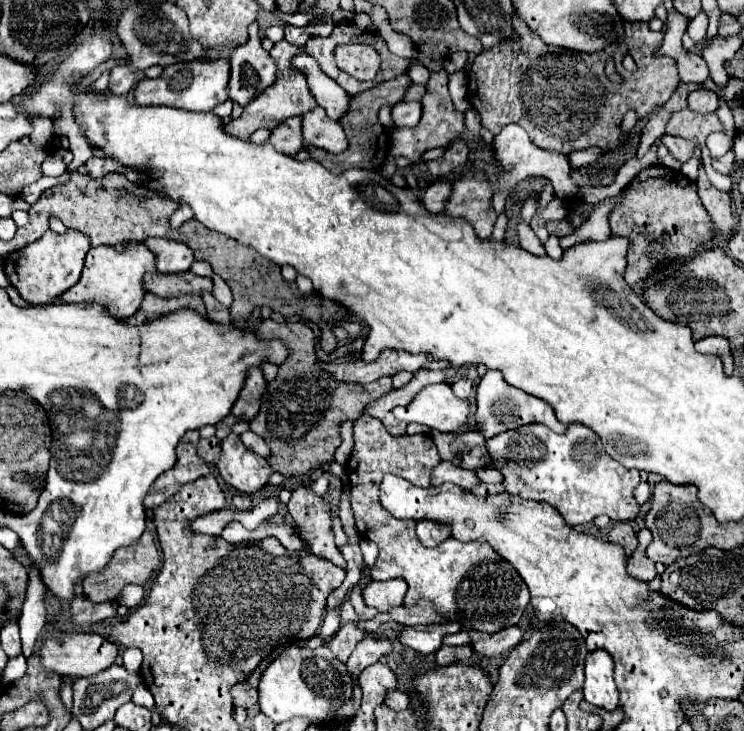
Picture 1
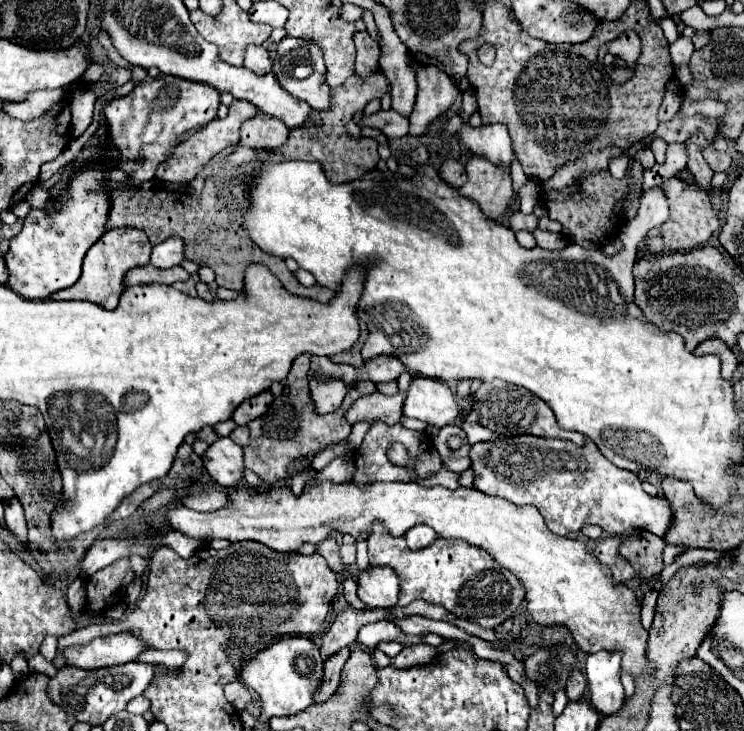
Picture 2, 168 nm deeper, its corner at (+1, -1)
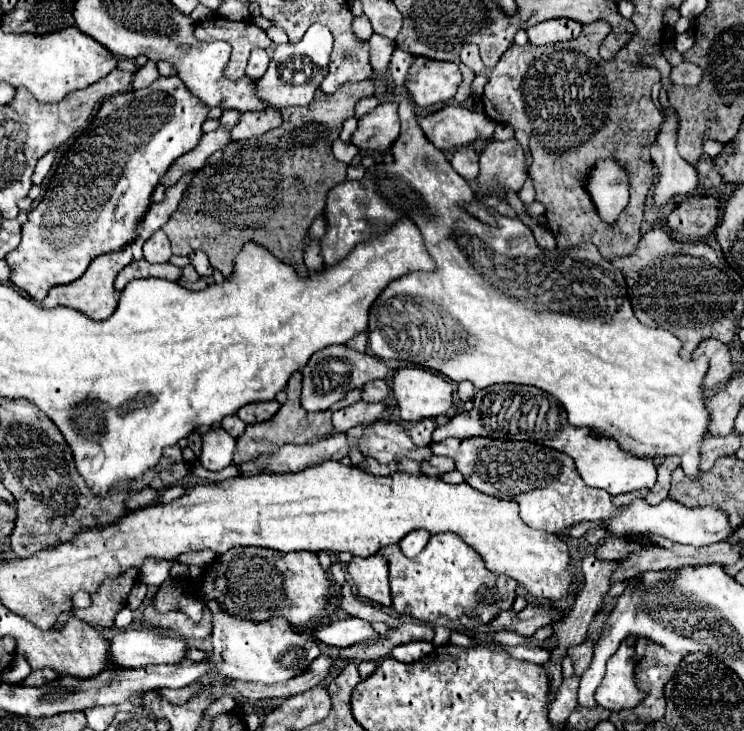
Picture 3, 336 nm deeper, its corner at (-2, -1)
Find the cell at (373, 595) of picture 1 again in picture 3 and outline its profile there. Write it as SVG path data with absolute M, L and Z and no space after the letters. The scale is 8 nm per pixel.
M376 554L370 558L358 558L354 556L348 564L348 572L358 586L358 594L370 602L376 602L380 606L392 606L392 594L390 594L390 580L388 580L388 562L384 556Z

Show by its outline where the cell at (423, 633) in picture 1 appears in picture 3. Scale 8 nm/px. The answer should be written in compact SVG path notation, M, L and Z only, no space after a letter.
M346 618L346 620L338 620L338 622L332 622L330 626L316 630L316 640L326 646L348 648L352 644L360 644L372 638L374 634L376 632L370 622L360 620L360 618Z

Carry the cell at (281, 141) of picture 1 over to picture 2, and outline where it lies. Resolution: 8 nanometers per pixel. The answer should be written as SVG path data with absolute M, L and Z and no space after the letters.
M255 114L251 120L241 124L241 140L239 144L245 148L279 148L287 142L289 128L273 118Z

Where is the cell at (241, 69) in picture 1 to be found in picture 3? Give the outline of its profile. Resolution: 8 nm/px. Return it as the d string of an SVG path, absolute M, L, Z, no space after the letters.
M252 50L248 66L246 66L246 76L250 76L250 78L264 76L264 72L268 68L268 62L270 62L270 58L264 50Z

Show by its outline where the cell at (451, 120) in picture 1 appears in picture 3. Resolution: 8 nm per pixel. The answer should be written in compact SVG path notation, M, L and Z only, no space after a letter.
M422 56L414 58L414 64L406 76L406 88L418 108L430 108L434 104L446 104L454 98L462 74L454 62L436 62Z

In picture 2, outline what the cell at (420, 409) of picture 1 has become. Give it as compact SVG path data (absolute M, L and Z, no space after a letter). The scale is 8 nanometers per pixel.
M417 376L411 380L403 402L403 416L443 428L459 416L459 406L449 386L441 384L441 380Z

